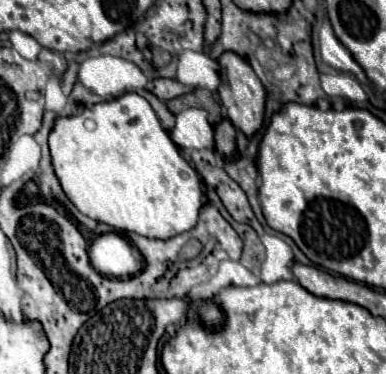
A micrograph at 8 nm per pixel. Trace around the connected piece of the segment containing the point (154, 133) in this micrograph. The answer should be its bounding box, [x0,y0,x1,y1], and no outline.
[49,93,203,239]

